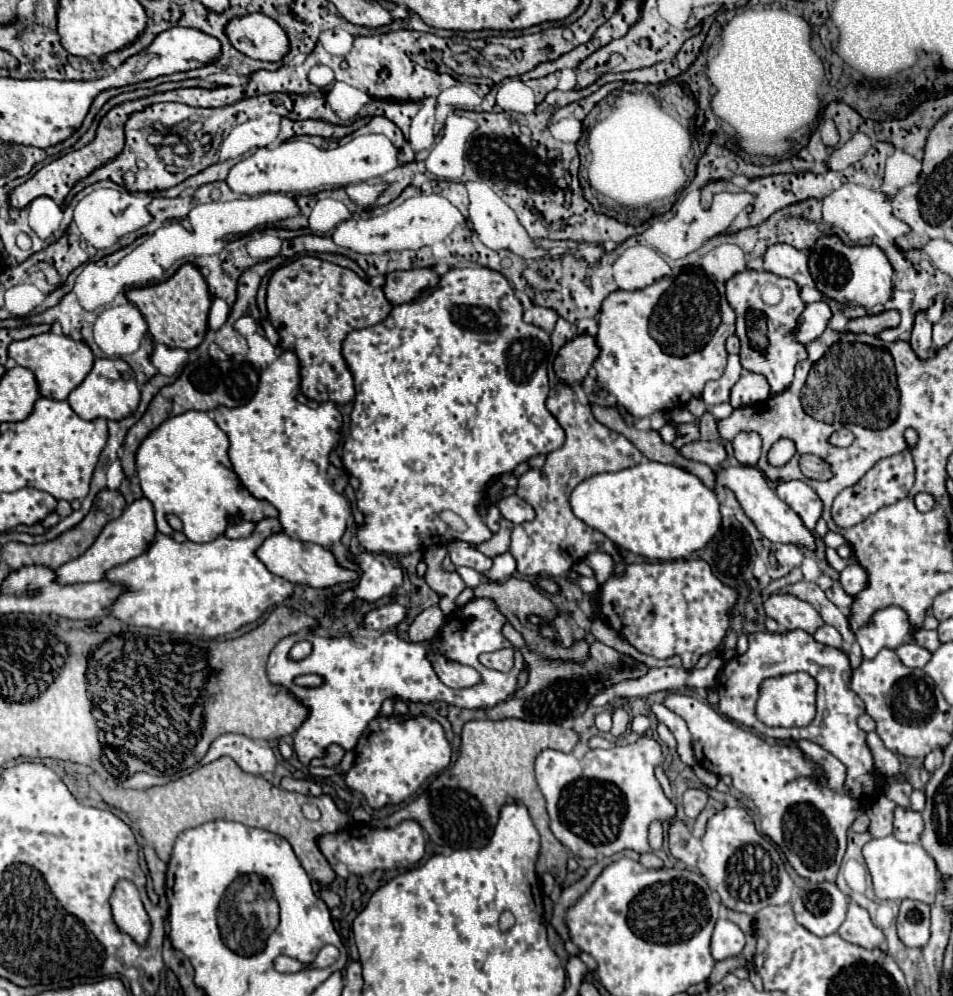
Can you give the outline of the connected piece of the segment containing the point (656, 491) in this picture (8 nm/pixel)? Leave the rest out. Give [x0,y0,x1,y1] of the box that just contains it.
[571,461,721,561]

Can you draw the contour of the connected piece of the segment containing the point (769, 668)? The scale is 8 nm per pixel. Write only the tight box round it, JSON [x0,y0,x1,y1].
[717,631,879,803]

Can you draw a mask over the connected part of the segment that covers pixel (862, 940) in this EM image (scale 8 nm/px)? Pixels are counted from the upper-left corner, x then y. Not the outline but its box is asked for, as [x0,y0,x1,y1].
[839,901,883,949]

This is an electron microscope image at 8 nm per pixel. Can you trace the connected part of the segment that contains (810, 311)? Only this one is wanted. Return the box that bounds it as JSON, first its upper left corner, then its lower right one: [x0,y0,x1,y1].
[795,301,831,345]

